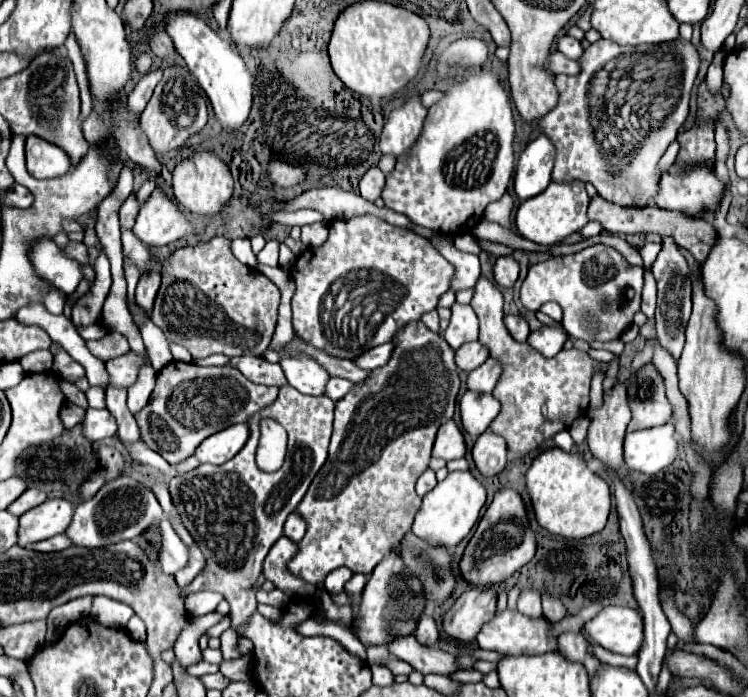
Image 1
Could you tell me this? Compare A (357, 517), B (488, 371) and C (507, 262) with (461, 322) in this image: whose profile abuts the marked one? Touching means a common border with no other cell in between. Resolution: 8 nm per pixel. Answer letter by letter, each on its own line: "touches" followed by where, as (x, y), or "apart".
A: touches (447, 343)
B: apart
C: apart

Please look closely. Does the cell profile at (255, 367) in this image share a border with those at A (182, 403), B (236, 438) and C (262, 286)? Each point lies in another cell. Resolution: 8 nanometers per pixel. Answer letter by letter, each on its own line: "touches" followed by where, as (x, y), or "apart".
A: touches (250, 379)
B: apart
C: touches (246, 355)

